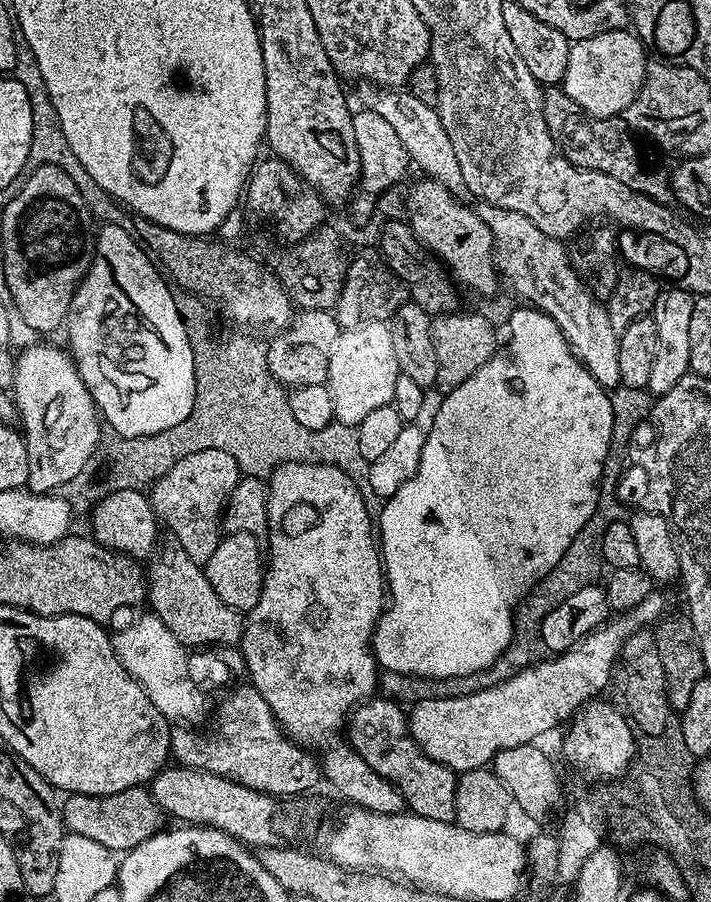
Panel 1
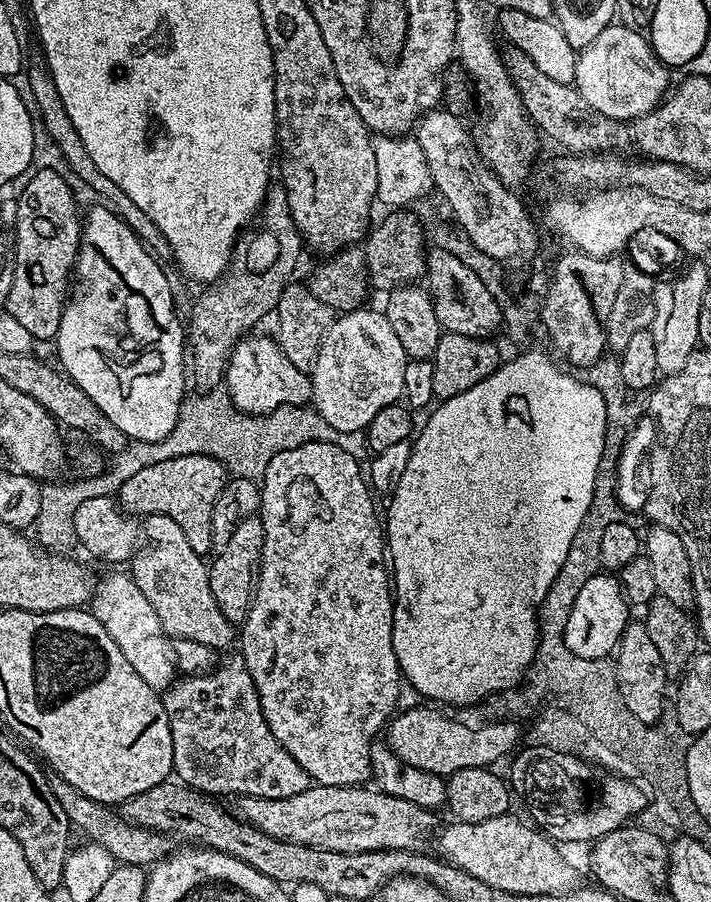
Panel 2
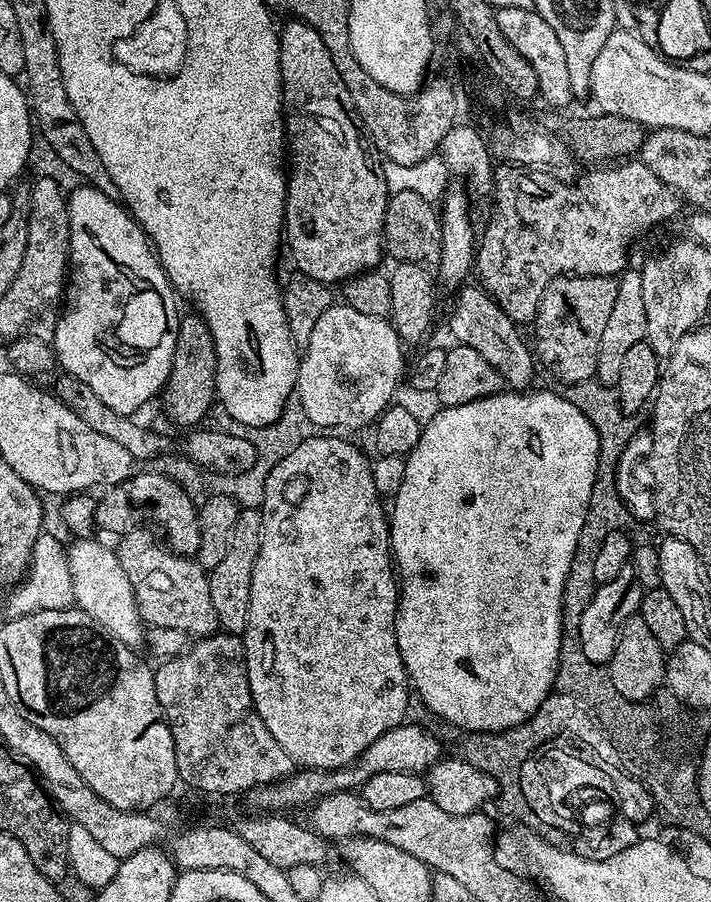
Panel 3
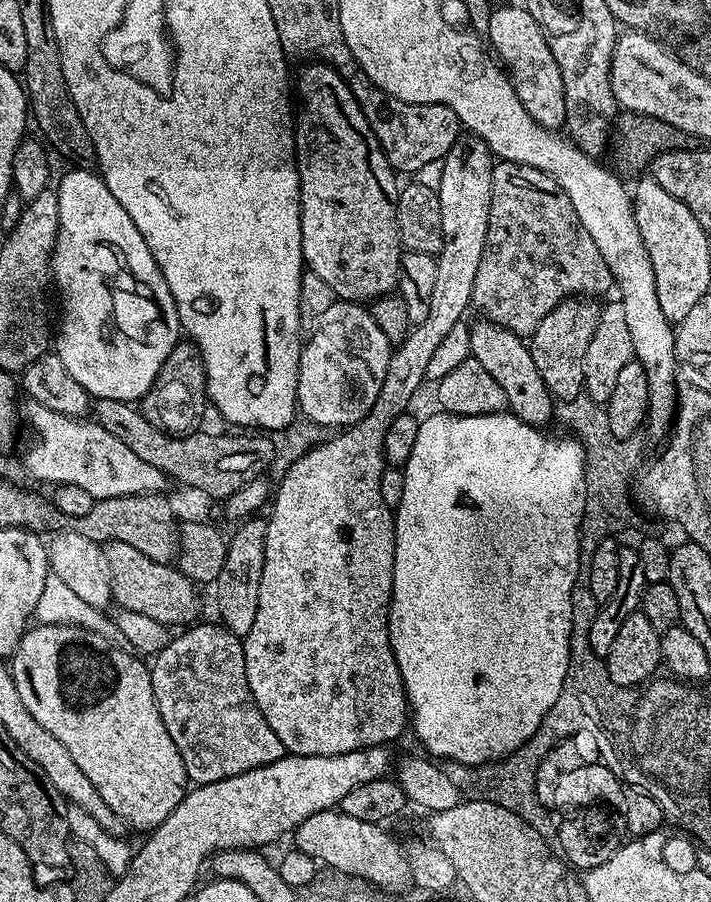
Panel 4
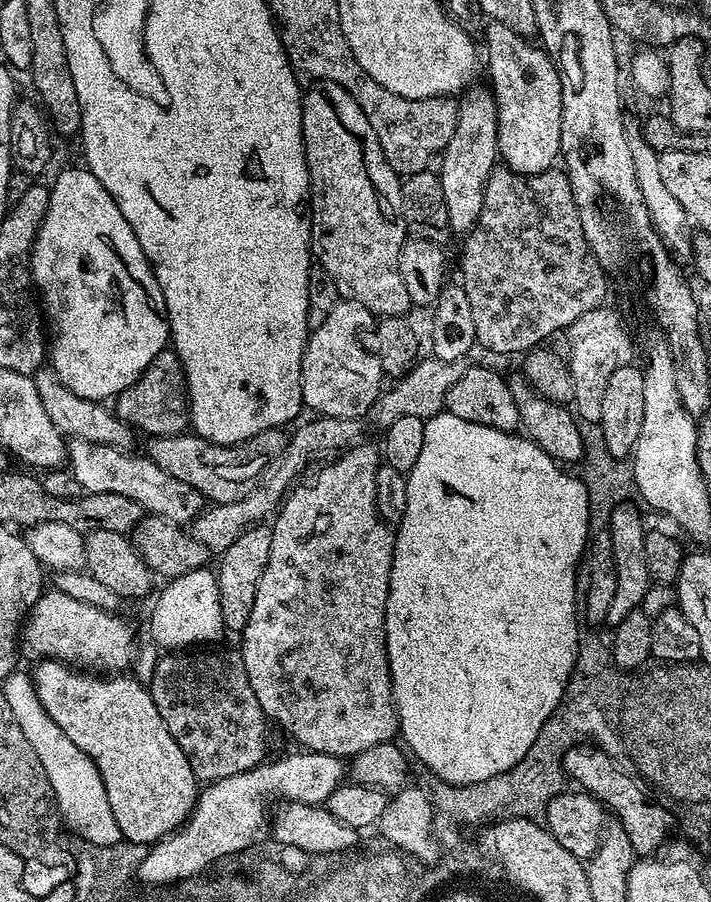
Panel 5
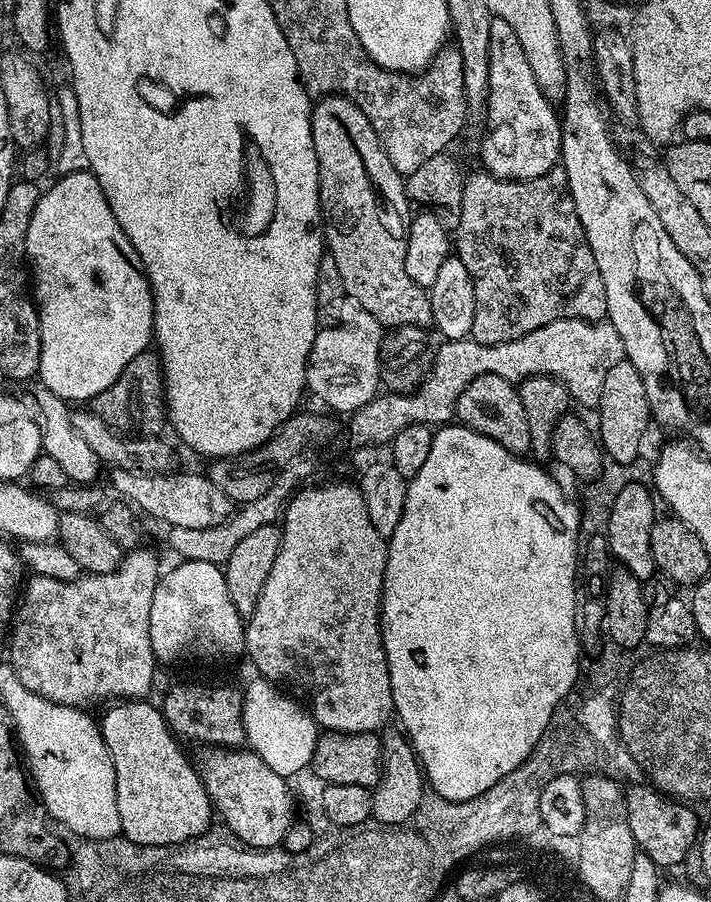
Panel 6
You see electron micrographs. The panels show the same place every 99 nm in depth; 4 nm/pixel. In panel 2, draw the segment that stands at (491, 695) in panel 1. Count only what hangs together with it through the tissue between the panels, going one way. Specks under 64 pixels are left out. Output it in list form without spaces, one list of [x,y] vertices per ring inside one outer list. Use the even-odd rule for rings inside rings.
[[[419,706],[397,711],[386,725],[388,749],[398,758],[402,758],[406,766],[418,766],[418,770],[426,770],[435,776],[447,778],[458,770],[495,765],[495,760],[502,759],[508,751],[511,753],[521,743],[522,732],[508,720],[500,720],[497,724],[484,724],[481,728],[471,728],[460,720],[443,716],[439,707],[428,707],[432,708]]]

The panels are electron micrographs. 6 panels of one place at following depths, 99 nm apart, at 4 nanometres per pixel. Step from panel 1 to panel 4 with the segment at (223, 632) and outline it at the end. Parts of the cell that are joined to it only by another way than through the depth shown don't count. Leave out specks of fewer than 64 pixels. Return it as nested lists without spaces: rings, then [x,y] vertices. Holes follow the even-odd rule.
[[[111,540],[103,545],[104,557],[108,563],[108,580],[112,584],[112,599],[121,609],[137,611],[167,626],[188,626],[197,619],[200,600],[196,597],[197,585],[181,574],[172,564],[154,562],[146,558],[142,550],[134,550],[126,542]],[[196,616],[196,617],[195,617]]]

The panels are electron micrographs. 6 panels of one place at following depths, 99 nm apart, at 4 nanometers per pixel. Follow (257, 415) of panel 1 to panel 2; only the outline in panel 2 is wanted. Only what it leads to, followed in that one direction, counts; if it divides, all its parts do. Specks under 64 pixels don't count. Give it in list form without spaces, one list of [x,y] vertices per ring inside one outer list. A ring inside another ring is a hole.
[[[217,386],[209,392],[200,392],[193,404],[183,405],[180,417],[176,420],[174,430],[166,434],[157,444],[129,442],[120,452],[111,453],[106,467],[96,476],[81,475],[80,480],[69,484],[61,482],[44,482],[40,485],[41,505],[34,523],[35,539],[39,547],[49,552],[71,553],[74,548],[72,519],[78,506],[88,498],[99,496],[115,497],[122,482],[126,482],[138,470],[145,466],[154,466],[154,462],[166,462],[170,458],[182,458],[190,454],[212,456],[220,461],[225,469],[235,478],[250,478],[259,481],[264,475],[270,458],[281,448],[302,446],[306,442],[321,440],[338,445],[351,456],[360,458],[366,452],[366,440],[358,432],[339,432],[334,430],[311,407],[298,404],[283,404],[278,410],[266,413],[265,416],[251,416],[240,412],[234,406],[227,387]]]

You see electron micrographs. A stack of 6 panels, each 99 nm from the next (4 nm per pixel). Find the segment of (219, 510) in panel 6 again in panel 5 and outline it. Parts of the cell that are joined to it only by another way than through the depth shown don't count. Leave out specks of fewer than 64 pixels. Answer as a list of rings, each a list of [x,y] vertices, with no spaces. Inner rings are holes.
[[[72,440],[66,448],[66,464],[85,493],[122,494],[122,498],[134,498],[145,513],[166,518],[172,524],[187,525],[201,511],[200,492],[174,478],[174,474],[166,474],[147,455],[132,454],[131,451],[102,446],[98,442]]]

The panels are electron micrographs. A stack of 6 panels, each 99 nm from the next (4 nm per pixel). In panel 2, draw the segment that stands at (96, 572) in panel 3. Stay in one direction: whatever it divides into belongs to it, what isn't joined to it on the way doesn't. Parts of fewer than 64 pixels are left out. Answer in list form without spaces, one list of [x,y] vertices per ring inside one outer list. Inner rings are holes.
[[[127,571],[112,572],[109,576],[99,577],[90,601],[92,615],[102,622],[106,634],[114,638],[118,650],[122,650],[126,662],[134,666],[142,682],[157,690],[166,690],[177,679],[177,660],[173,656],[172,645],[168,633],[162,630],[162,622],[158,622],[158,614],[154,614],[154,606],[146,599],[146,594],[138,590]]]

